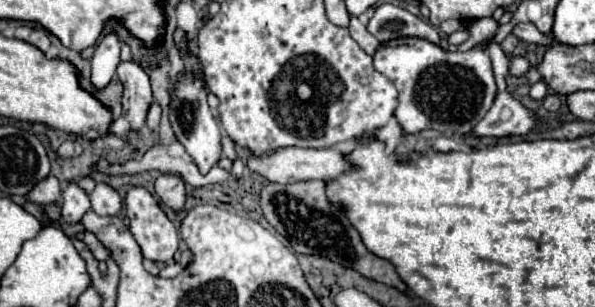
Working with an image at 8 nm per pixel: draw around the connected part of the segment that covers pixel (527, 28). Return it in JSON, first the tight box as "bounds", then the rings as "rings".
{"bounds":[513,22,553,46],"rings":[[[529,22],[529,24],[519,24],[519,26],[515,26],[513,34],[515,34],[517,38],[529,42],[529,44],[543,44],[543,46],[549,46],[549,44],[553,42],[553,36],[551,36],[551,34],[539,32],[539,28],[535,28],[535,24],[531,24],[531,22]]]}

